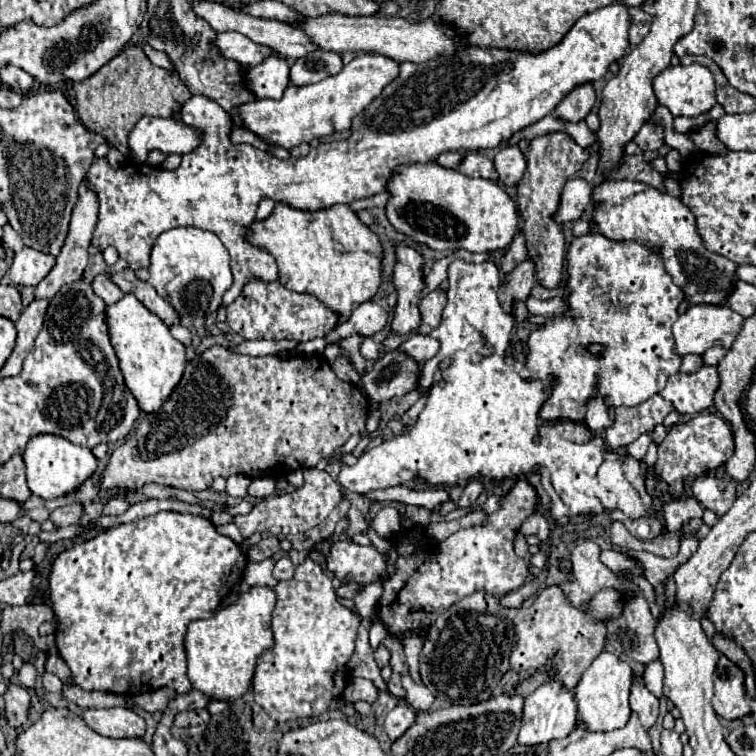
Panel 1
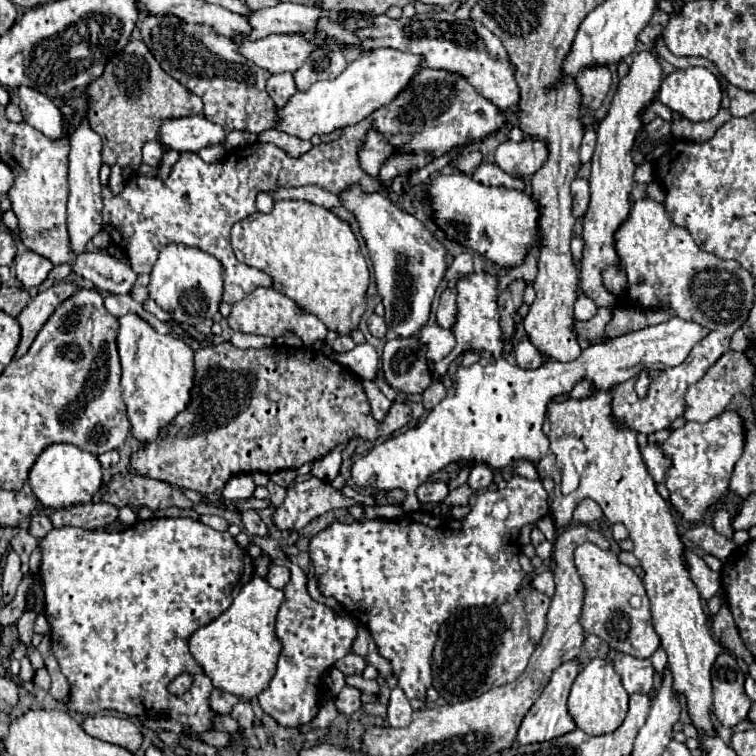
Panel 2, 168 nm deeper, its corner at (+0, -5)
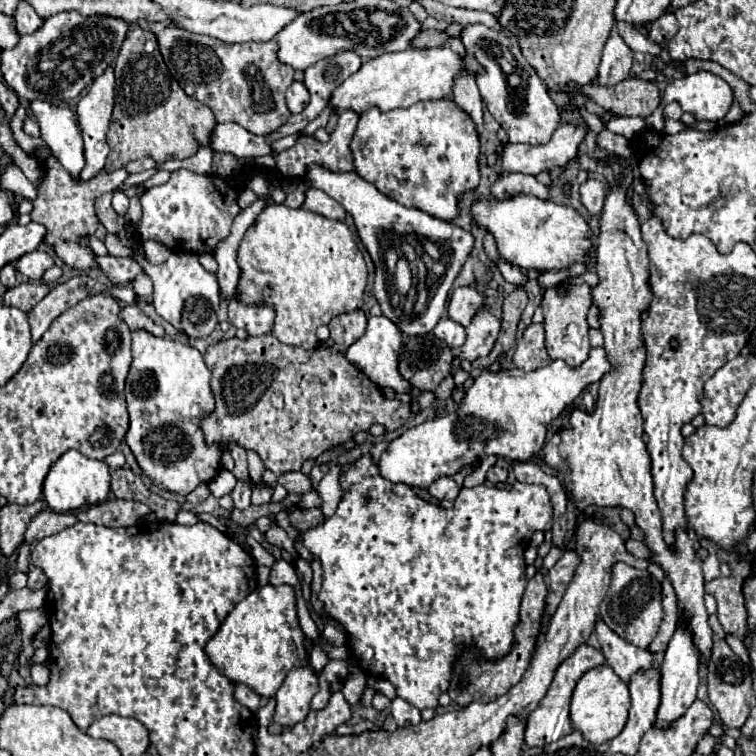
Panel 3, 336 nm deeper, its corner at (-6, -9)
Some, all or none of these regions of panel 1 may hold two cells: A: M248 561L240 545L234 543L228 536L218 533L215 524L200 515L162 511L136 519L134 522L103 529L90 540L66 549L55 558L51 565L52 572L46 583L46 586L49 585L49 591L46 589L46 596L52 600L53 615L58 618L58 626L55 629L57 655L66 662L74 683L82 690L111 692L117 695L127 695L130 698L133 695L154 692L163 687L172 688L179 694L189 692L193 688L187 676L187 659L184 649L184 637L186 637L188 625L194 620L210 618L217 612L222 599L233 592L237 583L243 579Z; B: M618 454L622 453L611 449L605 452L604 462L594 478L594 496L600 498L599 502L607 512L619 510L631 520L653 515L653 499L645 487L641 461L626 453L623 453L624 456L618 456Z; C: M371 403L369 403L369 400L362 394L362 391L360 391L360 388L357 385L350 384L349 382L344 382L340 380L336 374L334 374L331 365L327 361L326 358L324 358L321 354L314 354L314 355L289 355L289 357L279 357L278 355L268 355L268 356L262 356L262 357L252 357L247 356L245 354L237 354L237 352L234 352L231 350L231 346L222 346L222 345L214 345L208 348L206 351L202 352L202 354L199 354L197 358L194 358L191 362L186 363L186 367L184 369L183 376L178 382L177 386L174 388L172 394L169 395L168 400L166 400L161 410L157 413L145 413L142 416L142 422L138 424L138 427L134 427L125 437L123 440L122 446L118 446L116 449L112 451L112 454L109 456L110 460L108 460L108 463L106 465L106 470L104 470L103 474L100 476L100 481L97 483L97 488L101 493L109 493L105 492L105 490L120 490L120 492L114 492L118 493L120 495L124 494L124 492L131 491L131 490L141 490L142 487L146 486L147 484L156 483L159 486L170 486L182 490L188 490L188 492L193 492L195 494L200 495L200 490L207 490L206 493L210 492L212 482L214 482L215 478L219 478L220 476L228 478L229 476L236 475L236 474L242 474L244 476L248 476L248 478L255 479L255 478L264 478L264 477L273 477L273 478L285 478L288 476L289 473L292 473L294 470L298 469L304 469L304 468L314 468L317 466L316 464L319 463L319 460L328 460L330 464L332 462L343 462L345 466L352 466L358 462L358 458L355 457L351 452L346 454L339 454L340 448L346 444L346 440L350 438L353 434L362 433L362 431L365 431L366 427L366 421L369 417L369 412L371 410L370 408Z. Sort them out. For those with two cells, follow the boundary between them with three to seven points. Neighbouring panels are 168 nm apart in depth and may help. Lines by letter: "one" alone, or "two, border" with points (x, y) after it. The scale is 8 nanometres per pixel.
A: one
B: one
C: one

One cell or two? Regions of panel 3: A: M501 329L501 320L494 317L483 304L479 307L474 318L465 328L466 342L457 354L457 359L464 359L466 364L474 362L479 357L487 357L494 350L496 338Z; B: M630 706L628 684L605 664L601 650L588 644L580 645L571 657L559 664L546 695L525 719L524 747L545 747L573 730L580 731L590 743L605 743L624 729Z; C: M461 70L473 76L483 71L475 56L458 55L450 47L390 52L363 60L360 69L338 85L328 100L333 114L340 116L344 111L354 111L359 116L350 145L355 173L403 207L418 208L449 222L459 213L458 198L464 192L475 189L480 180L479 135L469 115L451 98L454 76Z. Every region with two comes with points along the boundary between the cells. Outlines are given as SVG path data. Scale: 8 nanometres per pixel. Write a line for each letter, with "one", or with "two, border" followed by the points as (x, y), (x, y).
A: one
B: two, border (604, 664), (587, 670), (573, 689), (569, 708), (569, 719), (573, 729)
C: two, border (450, 98), (419, 100), (409, 106), (386, 111), (380, 111), (372, 106), (358, 115)

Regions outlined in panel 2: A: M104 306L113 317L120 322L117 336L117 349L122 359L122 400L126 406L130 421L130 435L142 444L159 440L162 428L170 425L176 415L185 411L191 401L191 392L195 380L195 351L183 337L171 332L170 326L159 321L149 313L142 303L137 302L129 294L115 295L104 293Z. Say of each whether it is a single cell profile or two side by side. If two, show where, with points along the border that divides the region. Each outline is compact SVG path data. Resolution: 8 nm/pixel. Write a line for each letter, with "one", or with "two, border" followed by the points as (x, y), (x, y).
A: two, border (118, 318), (123, 314), (135, 313), (156, 331), (160, 333), (170, 332)

